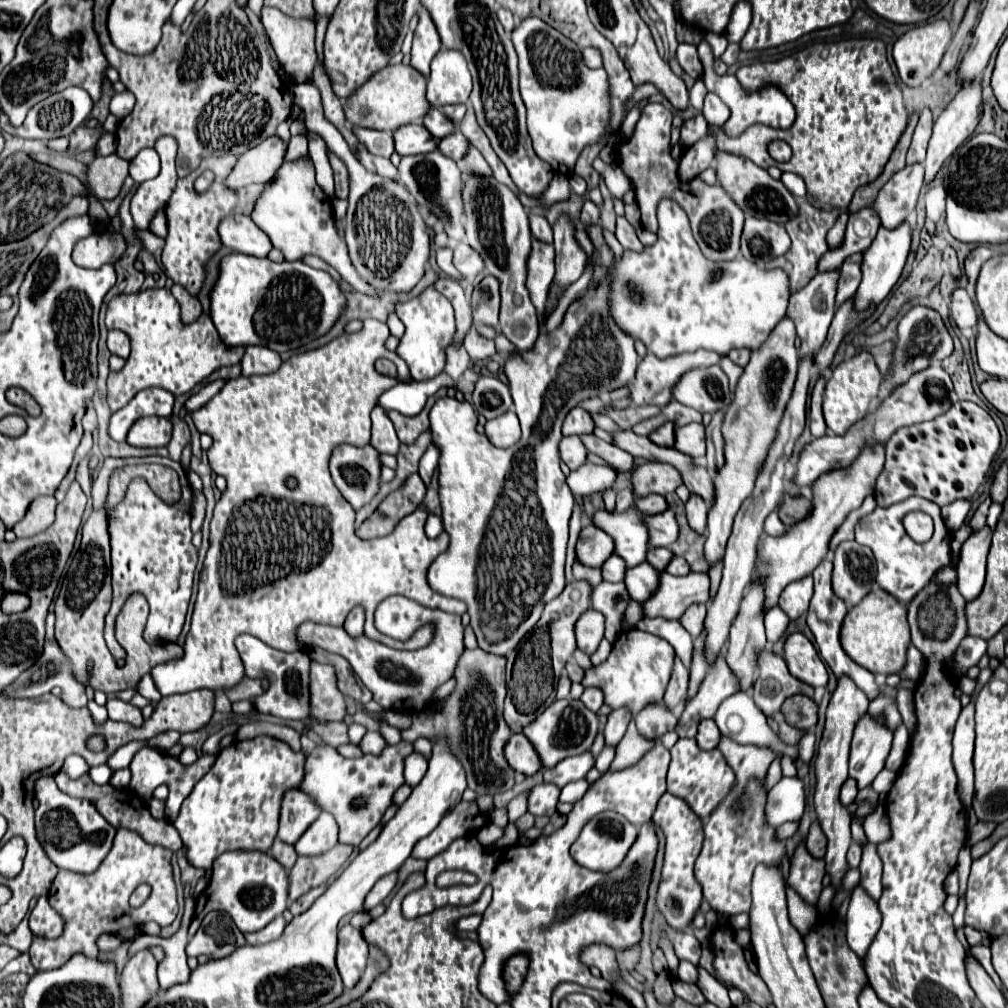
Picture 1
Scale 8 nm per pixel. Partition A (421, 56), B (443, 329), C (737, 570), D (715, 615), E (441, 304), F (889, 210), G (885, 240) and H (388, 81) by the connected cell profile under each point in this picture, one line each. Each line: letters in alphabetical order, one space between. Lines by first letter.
A
B E
C D
F
G
H

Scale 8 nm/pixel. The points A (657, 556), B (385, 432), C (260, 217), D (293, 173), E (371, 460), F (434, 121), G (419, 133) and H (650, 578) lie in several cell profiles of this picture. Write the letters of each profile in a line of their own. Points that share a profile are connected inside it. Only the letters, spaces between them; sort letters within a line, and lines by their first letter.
A
B
C D
E
F
G
H

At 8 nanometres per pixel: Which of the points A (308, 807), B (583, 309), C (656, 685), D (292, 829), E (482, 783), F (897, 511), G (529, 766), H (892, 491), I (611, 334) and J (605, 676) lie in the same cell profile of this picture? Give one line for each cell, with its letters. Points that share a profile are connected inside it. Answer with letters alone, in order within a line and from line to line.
A D
B I
C J
E
F
G
H

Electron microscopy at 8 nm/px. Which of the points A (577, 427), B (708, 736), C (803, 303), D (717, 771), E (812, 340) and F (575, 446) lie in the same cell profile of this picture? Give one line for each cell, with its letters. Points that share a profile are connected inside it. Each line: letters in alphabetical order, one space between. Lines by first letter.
A
B
C E
D
F

